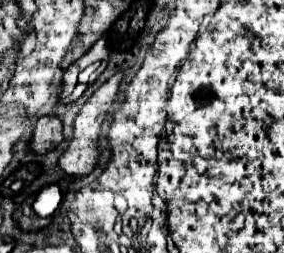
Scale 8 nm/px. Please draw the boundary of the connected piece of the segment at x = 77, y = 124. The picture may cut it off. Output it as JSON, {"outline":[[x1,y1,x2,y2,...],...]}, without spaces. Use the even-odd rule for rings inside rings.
{"outline":[[117,73,111,79,107,79,99,89,95,89,95,93,85,101,83,109,77,113,77,117,73,121,73,139,57,161,59,169,63,173,73,175,73,177,85,177,95,169,95,165,97,165,97,131,101,129,101,121,105,117,105,111,109,111,113,105,113,99,117,95,121,79,123,79,123,73]]}

